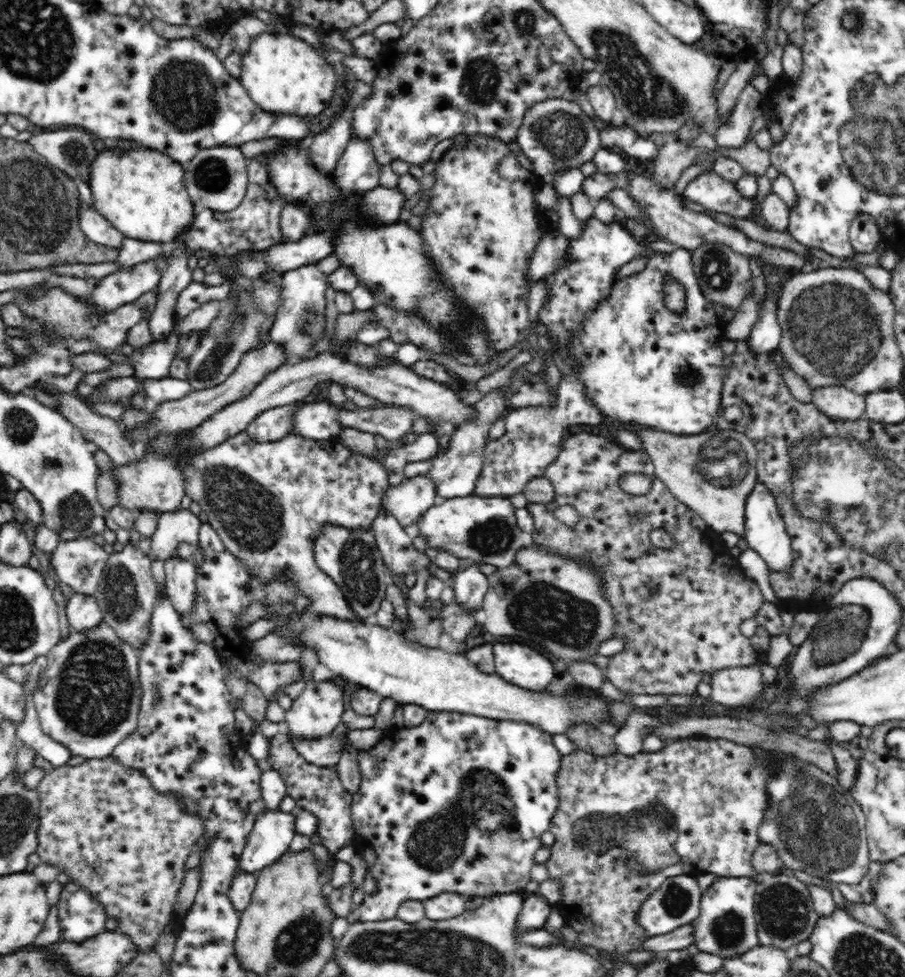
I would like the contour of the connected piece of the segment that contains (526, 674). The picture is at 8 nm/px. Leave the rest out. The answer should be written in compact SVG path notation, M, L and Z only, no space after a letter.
M493 644L495 674L506 683L529 691L542 692L557 676L553 660L520 644Z

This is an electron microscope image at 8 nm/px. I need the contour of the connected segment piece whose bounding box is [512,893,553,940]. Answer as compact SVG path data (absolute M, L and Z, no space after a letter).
M533 893L532 896L525 897L522 911L512 932L515 940L518 940L518 933L522 931L542 928L548 920L552 909L553 905L542 894Z

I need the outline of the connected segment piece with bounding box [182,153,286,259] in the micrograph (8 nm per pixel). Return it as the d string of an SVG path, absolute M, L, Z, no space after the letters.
M266 153L247 159L247 177L246 196L234 210L216 212L204 209L194 216L186 240L182 242L188 256L204 249L212 254L213 259L232 257L244 250L262 251L284 242L280 232L280 213L286 202L278 195L273 184L269 183Z

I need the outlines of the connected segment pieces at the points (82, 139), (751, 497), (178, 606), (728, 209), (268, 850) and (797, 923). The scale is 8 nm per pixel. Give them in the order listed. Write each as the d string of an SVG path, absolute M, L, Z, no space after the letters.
M47 128L38 135L32 135L27 143L50 164L65 172L71 179L74 178L74 182L76 179L82 179L89 186L89 166L100 149L92 142L90 133L72 128Z
M758 480L755 482L753 491L750 491L746 497L744 518L746 530L744 530L743 539L746 540L749 548L755 550L764 559L771 572L789 572L793 560L790 536L786 531L785 522L779 513L774 495L764 483Z
M177 554L172 555L163 563L165 568L164 592L189 630L187 618L193 609L195 599L197 567L190 559L185 560Z
M704 171L691 180L683 197L713 212L724 212L734 218L746 219L754 212L754 204L744 198L736 189L735 183L724 180L716 171Z
M296 806L291 813L269 810L269 808L264 808L258 817L252 832L249 834L248 842L240 856L240 868L239 874L254 874L262 870L265 866L278 860L289 848L290 842L292 842L292 837L296 833L295 829L295 811L300 808Z
M782 872L776 876L765 875L764 880L758 882L755 897L755 917L757 920L759 945L772 946L784 951L804 940L808 940L816 922L820 918L816 913L809 888L800 880L797 880L795 876L788 876L788 874L783 874Z

